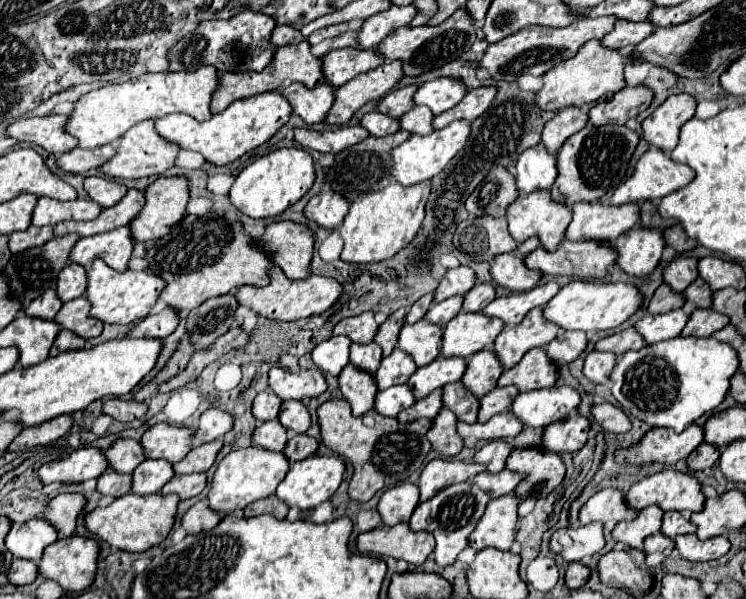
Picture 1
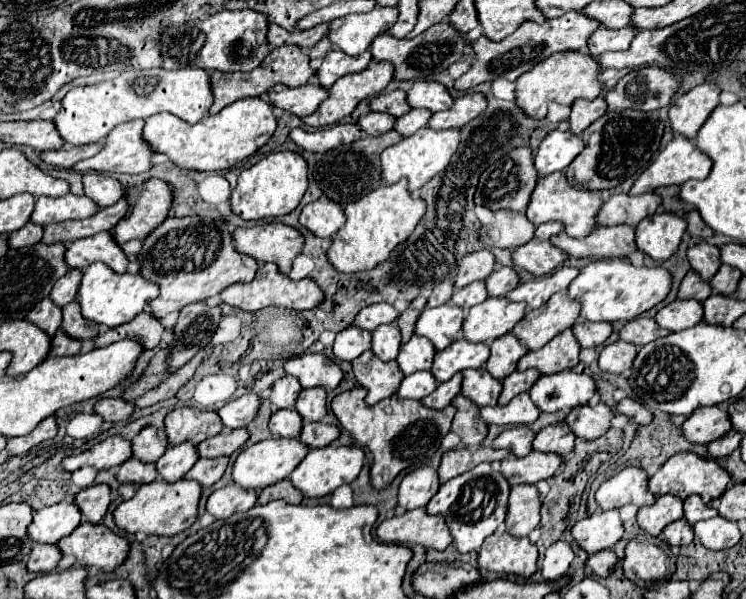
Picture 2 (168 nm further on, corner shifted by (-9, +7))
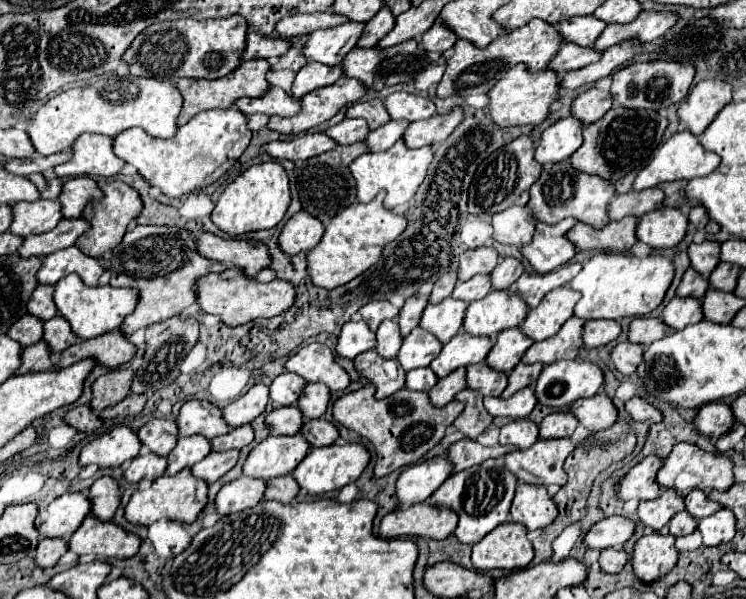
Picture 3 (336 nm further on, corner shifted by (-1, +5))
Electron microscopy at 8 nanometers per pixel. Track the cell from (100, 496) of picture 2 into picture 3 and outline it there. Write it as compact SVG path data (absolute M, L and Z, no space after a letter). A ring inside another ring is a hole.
M108 475L100 477L90 487L90 499L94 503L92 515L96 515L100 521L110 521L122 501L120 485L116 483L114 477L108 477Z

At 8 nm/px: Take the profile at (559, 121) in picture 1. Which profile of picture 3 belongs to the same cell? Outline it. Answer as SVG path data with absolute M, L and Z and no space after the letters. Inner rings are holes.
M590 87L582 91L574 101L572 101L572 113L578 117L582 123L590 125L604 117L604 113L612 107L612 95L610 91L602 91L596 87Z

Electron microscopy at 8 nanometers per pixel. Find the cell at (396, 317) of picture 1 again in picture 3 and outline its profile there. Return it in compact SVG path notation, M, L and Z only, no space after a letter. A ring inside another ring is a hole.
M412 295L406 299L406 303L398 315L400 331L404 337L420 323L420 317L422 317L422 311L426 309L426 305L428 305L428 297L424 297L424 295Z

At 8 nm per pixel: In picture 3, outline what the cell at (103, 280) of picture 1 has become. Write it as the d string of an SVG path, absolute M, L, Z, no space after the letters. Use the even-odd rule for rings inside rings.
M66 275L54 285L54 303L58 313L70 323L72 333L80 339L92 339L104 333L110 333L120 327L126 315L134 311L138 303L138 293L130 289L114 289L110 285L104 287L86 287L78 275Z

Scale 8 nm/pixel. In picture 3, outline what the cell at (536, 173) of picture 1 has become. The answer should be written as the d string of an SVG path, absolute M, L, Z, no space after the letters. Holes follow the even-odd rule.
M572 115L558 119L542 133L540 145L536 147L536 159L542 165L568 159L582 145L582 129L584 123Z

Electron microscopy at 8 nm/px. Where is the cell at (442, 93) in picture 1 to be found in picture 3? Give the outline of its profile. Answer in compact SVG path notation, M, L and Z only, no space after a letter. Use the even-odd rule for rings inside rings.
M392 93L386 101L384 107L388 111L388 115L392 119L406 119L406 121L420 121L420 119L428 119L436 113L436 105L420 95L414 93Z

